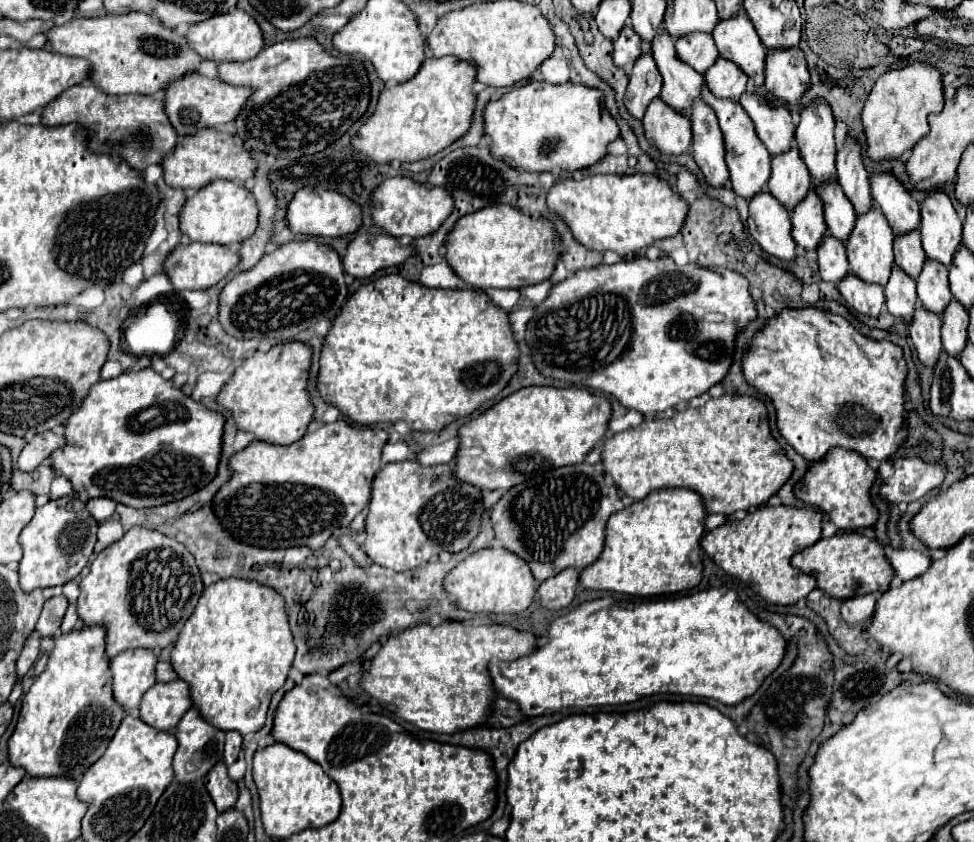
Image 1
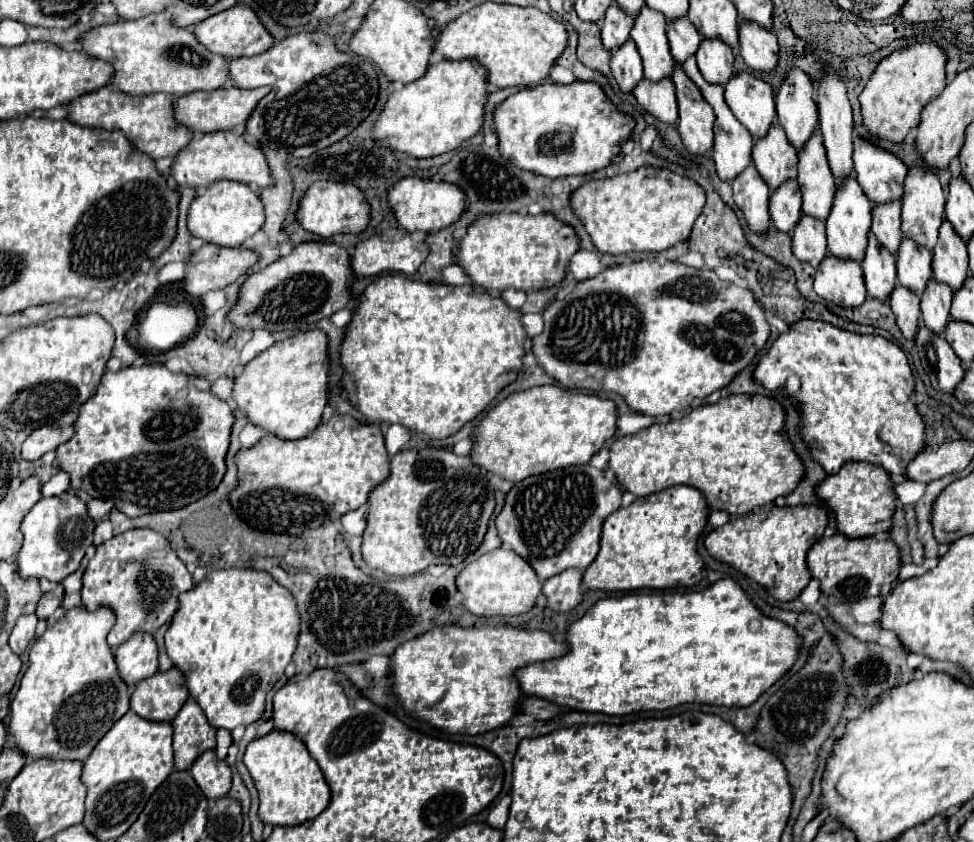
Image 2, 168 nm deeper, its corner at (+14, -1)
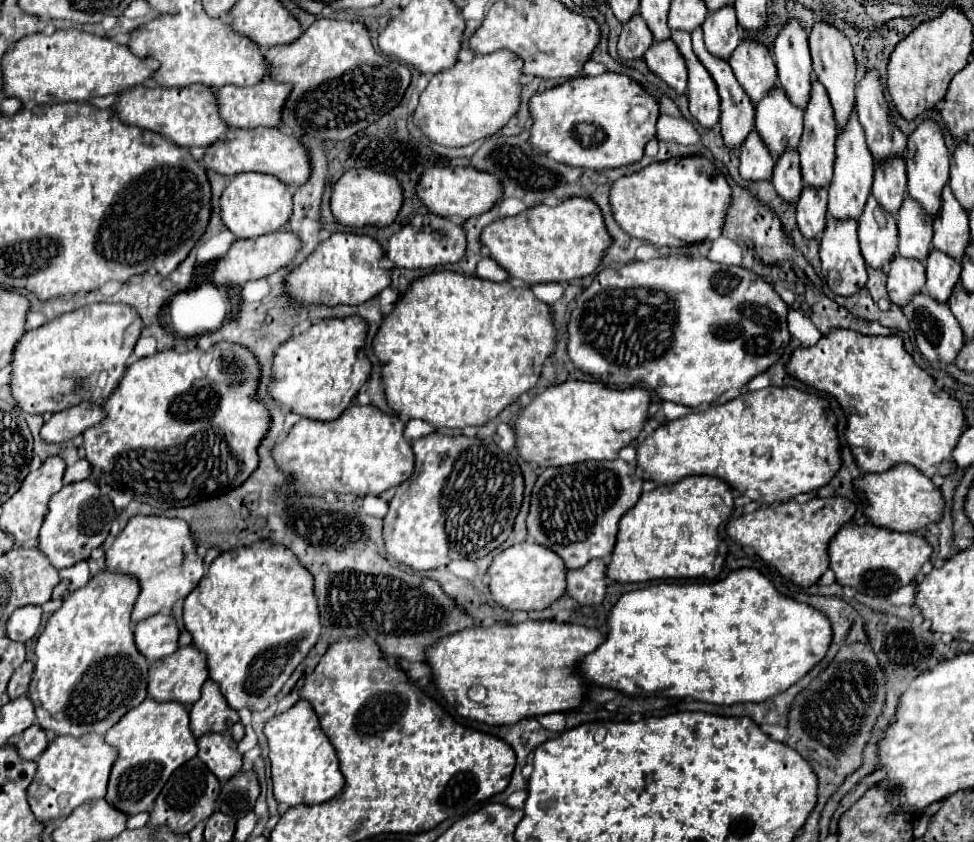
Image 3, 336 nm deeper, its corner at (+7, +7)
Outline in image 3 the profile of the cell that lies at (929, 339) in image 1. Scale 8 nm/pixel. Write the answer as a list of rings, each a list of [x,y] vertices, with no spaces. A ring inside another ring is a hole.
[[[899,255],[891,261],[887,275],[887,291],[895,305],[907,305],[917,293],[925,289],[925,265],[915,259],[901,259]]]

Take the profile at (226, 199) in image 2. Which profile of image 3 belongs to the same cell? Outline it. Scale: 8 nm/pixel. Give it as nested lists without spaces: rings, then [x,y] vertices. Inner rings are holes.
[[[239,173],[235,175],[219,199],[219,217],[237,239],[253,239],[281,229],[291,217],[291,189],[273,175]]]

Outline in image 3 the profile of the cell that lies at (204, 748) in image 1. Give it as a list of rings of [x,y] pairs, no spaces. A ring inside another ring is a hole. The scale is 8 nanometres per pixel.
[[[207,679],[201,697],[191,707],[191,733],[199,739],[205,733],[227,733],[229,725],[239,721],[239,715],[225,703],[217,685]]]

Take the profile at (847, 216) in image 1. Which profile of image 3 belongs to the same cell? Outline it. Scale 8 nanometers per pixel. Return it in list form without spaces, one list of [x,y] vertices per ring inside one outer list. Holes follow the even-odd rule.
[[[813,81],[811,99],[805,109],[805,131],[799,143],[799,157],[801,157],[801,175],[805,185],[809,187],[829,187],[833,179],[833,167],[835,167],[835,141],[837,141],[837,125],[833,119],[833,107],[829,103],[829,97],[825,95],[825,89],[821,83]]]

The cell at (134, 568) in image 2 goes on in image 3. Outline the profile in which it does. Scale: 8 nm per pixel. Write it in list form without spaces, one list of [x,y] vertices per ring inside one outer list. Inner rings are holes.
[[[133,517],[127,527],[115,537],[113,545],[105,551],[105,569],[111,573],[123,573],[131,575],[139,581],[139,597],[133,607],[133,625],[137,625],[141,619],[153,617],[157,613],[171,613],[171,607],[175,601],[185,599],[201,581],[205,575],[203,559],[199,561],[199,553],[195,549],[191,531],[185,521],[181,519],[169,519],[169,517]]]

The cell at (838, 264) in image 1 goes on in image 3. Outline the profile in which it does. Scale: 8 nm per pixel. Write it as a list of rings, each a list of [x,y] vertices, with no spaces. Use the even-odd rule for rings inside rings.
[[[805,187],[797,201],[797,225],[805,239],[819,239],[827,227],[827,189]]]

